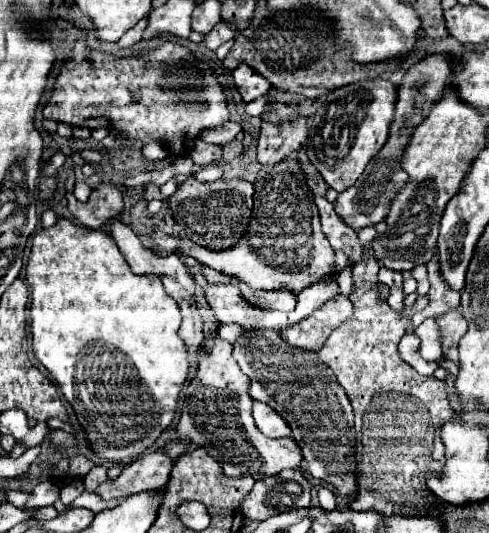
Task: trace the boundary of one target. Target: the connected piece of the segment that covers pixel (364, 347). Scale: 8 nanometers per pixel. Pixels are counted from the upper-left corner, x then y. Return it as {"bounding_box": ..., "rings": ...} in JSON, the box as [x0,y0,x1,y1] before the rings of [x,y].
{"bounding_box":[318,247,456,515],"rings":[[[366,247],[362,261],[352,271],[354,291],[348,299],[354,305],[354,313],[330,333],[318,351],[318,359],[334,371],[356,413],[358,497],[352,509],[374,509],[384,515],[416,515],[426,509],[426,503],[432,503],[424,475],[438,473],[444,465],[444,459],[436,461],[432,457],[434,437],[440,433],[442,423],[456,413],[450,409],[444,381],[424,377],[400,359],[398,343],[410,321],[402,319],[380,297],[378,269],[380,263],[372,257],[370,247]]]}

